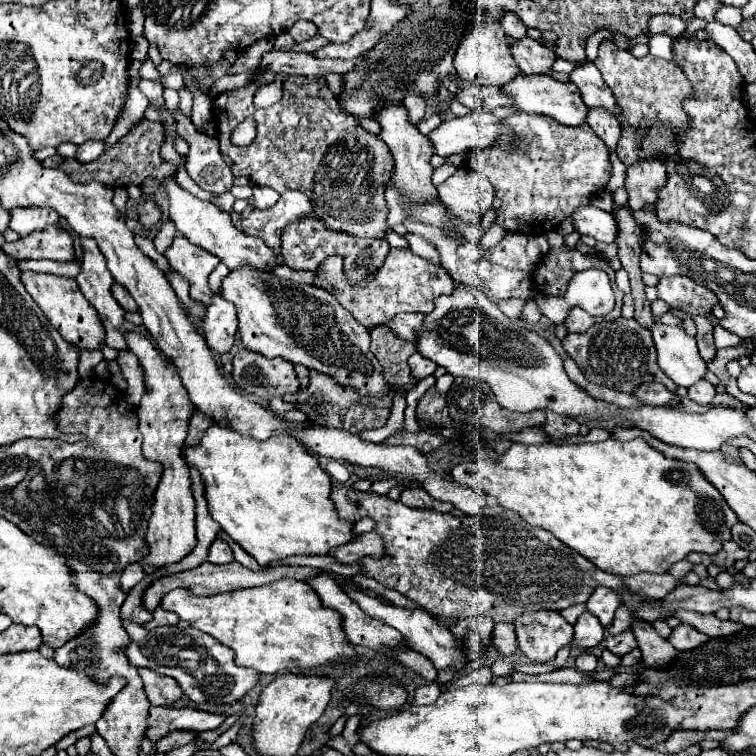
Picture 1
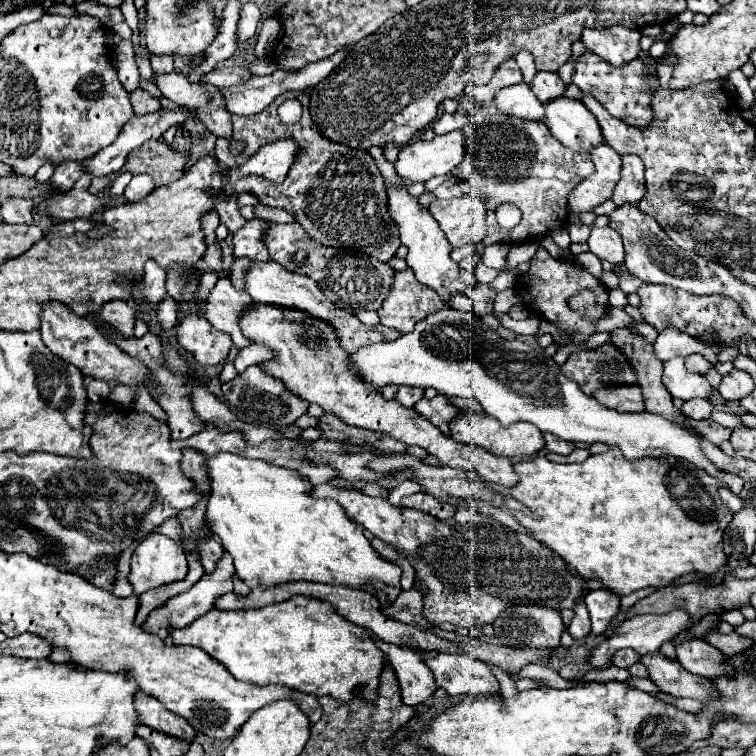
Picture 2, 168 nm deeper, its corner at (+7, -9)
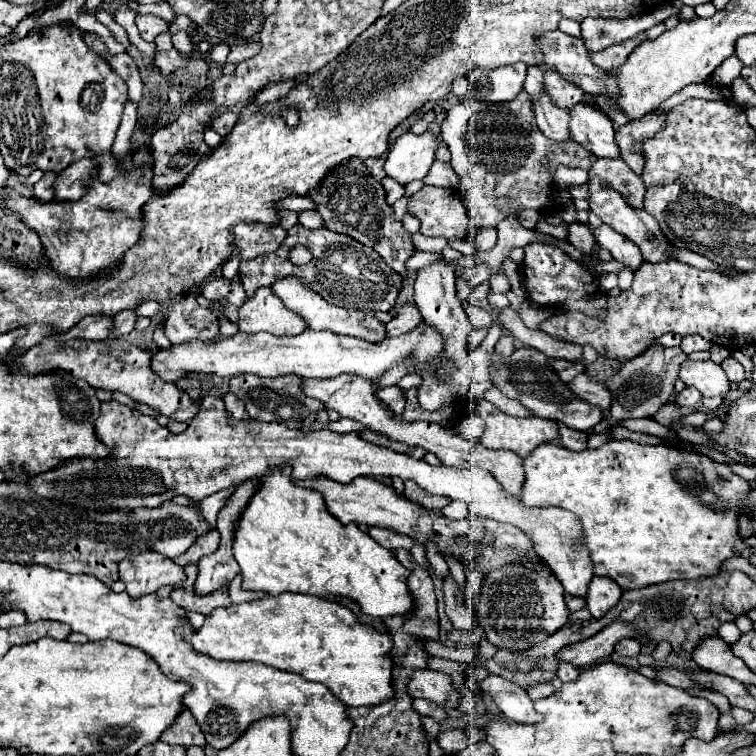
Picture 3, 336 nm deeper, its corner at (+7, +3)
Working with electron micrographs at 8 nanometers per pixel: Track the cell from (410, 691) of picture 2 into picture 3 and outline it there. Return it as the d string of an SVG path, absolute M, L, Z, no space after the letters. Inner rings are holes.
M417 668L409 674L407 692L411 698L427 698L441 706L459 706L461 694L451 686L451 678L445 672L431 668Z

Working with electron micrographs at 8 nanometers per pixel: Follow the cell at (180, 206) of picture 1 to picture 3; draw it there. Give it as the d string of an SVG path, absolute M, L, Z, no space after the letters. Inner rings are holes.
M283 276L277 278L271 284L273 294L295 314L299 314L311 330L329 330L333 334L345 334L345 336L357 336L363 340L383 340L385 338L385 324L379 322L373 314L361 312L355 308L339 308L329 304L323 296L319 296L315 290L311 290L307 284L303 284L297 276Z

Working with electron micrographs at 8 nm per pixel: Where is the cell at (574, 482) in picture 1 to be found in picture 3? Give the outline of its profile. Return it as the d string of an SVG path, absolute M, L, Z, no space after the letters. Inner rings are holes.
M609 440L601 448L569 452L561 444L541 444L523 460L525 484L521 488L521 500L527 506L557 506L573 512L583 526L583 540L589 548L595 576L607 576L615 580L623 590L645 588L677 578L715 576L723 560L737 556L745 548L737 536L737 502L751 488L747 480L735 476L725 464L711 462L705 456L697 456L671 446L649 446L631 440ZM679 468L693 468L701 474L707 492L689 492L683 488L675 472Z

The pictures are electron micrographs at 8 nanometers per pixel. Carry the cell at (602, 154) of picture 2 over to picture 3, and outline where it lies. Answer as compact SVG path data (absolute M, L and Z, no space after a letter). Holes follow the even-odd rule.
M597 158L589 168L589 176L601 178L607 186L625 196L625 200L629 200L633 206L643 206L643 196L645 196L643 180L625 164L625 160Z

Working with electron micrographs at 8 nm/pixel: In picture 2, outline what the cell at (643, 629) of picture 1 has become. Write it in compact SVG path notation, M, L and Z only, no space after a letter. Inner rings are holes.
M645 654L641 656L641 664L647 666L649 678L665 694L693 700L709 700L709 696L717 696L711 680L685 672L685 668L677 660L669 660L661 654Z

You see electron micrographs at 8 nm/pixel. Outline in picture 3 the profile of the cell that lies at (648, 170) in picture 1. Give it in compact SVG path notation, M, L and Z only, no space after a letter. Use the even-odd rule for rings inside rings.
M631 120L629 124L617 128L617 132L615 132L619 150L621 150L621 158L629 164L629 168L635 174L641 174L643 164L645 164L645 160L641 156L641 140L649 138L649 136L651 136L651 130L647 128L647 124L639 122L639 120Z

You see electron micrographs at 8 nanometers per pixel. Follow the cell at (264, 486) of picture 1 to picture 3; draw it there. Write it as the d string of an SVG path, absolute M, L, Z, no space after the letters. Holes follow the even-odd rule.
M289 464L275 466L269 474L257 480L257 492L243 508L241 518L237 520L233 540L233 554L241 566L245 590L263 590L271 596L291 590L331 600L335 596L347 596L359 602L363 614L383 618L391 614L405 614L405 610L409 610L411 600L409 590L405 588L409 570L399 564L393 552L381 548L369 534L361 532L355 522L341 524L339 520L335 520L327 510L321 492L311 488L299 488L293 484Z

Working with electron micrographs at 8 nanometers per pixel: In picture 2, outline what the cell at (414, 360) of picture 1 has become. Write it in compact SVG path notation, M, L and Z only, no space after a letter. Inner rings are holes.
M401 386L399 392L395 394L395 400L405 406L405 408L413 408L413 404L417 400L423 398L423 388L407 388L407 386Z

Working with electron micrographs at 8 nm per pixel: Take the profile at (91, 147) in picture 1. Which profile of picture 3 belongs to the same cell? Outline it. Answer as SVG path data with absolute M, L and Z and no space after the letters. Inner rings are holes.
M45 172L43 178L33 186L33 192L37 198L41 198L43 202L51 202L53 200L53 182L57 178L57 172Z

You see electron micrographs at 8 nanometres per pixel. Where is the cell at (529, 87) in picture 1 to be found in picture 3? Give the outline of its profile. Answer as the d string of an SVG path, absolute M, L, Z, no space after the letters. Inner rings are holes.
M579 102L569 108L569 132L575 142L599 158L619 158L613 122L593 104Z

